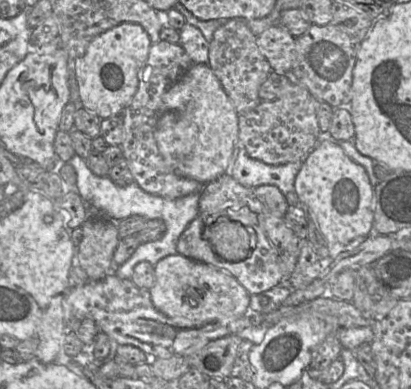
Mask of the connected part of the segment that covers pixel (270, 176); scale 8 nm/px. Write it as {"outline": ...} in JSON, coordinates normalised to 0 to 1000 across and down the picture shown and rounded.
{"outline":[[[582,378],[562,452],[591,478],[620,486],[633,476],[667,476],[693,504],[718,491],[715,465],[737,411],[684,424],[655,424],[608,404]]]}

